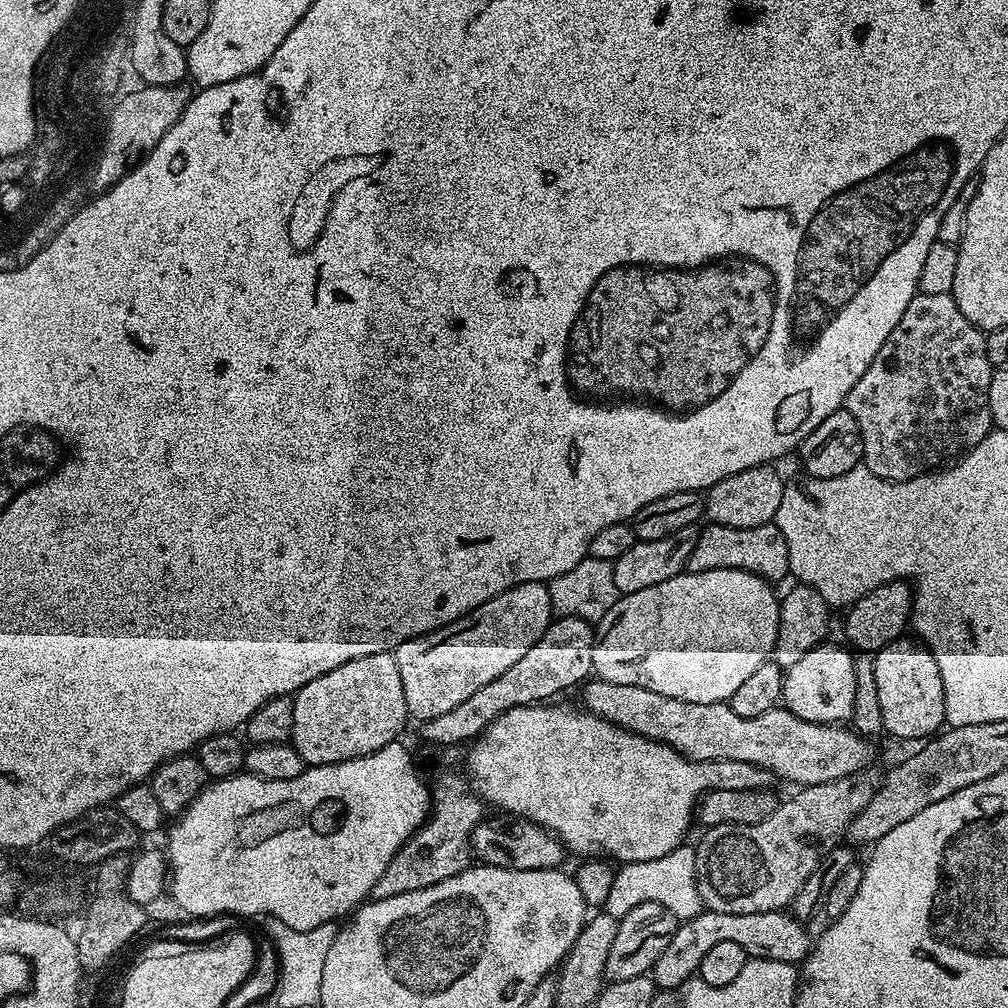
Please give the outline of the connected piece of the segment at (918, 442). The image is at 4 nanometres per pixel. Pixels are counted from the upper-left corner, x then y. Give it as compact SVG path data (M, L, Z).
M920 292L912 299L910 306L906 306L906 314L902 314L902 318L898 318L898 326L894 326L894 330L890 330L890 338L886 338L886 342L882 342L882 350L878 350L878 354L874 354L874 362L870 362L866 374L862 374L862 378L858 378L858 382L854 382L850 394L844 400L844 407L848 409L850 414L854 414L854 422L858 422L858 430L864 447L863 467L878 474L878 478L895 481L909 480L939 469L945 462L959 457L988 437L989 432L994 428L990 414L990 378L994 366L986 354L984 338L985 333L981 329L975 328L970 322L970 318L966 318L966 314L962 314L962 310L958 310L958 302L954 302L954 298L950 294Z

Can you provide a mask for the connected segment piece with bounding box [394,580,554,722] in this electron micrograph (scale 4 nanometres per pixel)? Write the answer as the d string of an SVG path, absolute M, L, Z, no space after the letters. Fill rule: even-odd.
M531 580L490 598L470 614L438 630L402 642L394 655L398 674L402 674L402 694L406 694L409 717L417 716L417 721L423 722L466 702L470 694L510 670L546 634L553 619L547 583Z

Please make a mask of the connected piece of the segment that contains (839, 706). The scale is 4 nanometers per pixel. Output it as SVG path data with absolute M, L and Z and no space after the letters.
M832 643L814 646L814 650L809 650L802 658L798 658L794 666L784 669L784 685L780 695L783 707L806 722L844 724L852 718L856 689L854 656L847 647L839 648Z

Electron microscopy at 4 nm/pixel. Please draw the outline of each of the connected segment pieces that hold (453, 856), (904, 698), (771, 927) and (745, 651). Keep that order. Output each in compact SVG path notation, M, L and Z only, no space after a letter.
M440 772L436 781L431 781L432 811L422 827L414 833L405 844L390 858L390 866L386 866L386 874L378 878L371 899L394 898L394 894L410 894L410 890L426 890L426 886L434 886L438 882L446 882L446 878L454 878L454 874L463 872L473 863L472 831L485 819L486 805L476 794L467 775L460 772Z
M898 639L875 653L874 682L878 686L884 732L900 740L924 742L937 735L946 724L942 674L927 647L915 639L908 639Z
M701 910L696 916L677 923L674 938L670 938L670 943L666 945L666 950L662 950L658 962L654 962L650 975L657 989L680 990L699 973L702 958L706 958L706 954L717 942L734 942L754 959L774 959L799 965L808 957L814 943L813 937L808 937L804 928L807 927L801 921L784 910L758 914L722 914Z
M723 568L722 570L706 570L705 572L689 572L687 570L679 576L670 578L666 582L658 582L658 586L649 586L646 590L626 592L620 599L606 610L606 614L595 625L596 641L594 642L593 673L599 679L606 682L618 682L618 686L642 686L642 690L654 690L654 694L666 694L666 698L678 698L682 702L702 702L703 704L719 704L727 702L742 686L745 678L750 678L758 666L762 666L772 655L772 647L776 645L778 638L778 626L780 625L781 597L769 581L763 580L752 572L738 570L737 568Z

